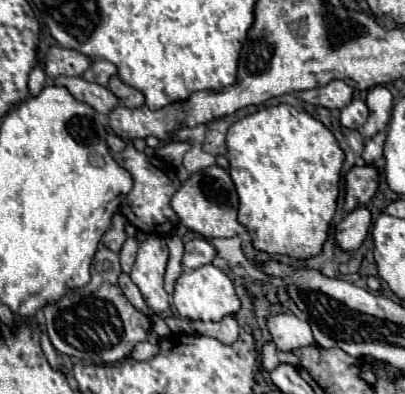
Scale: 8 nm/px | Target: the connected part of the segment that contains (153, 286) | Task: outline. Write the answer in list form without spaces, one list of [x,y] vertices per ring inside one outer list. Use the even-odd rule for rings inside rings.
[[[147,236],[139,244],[139,252],[135,258],[135,264],[131,268],[131,280],[141,290],[147,306],[161,314],[169,308],[169,296],[163,290],[163,274],[167,266],[167,246],[163,238]]]

